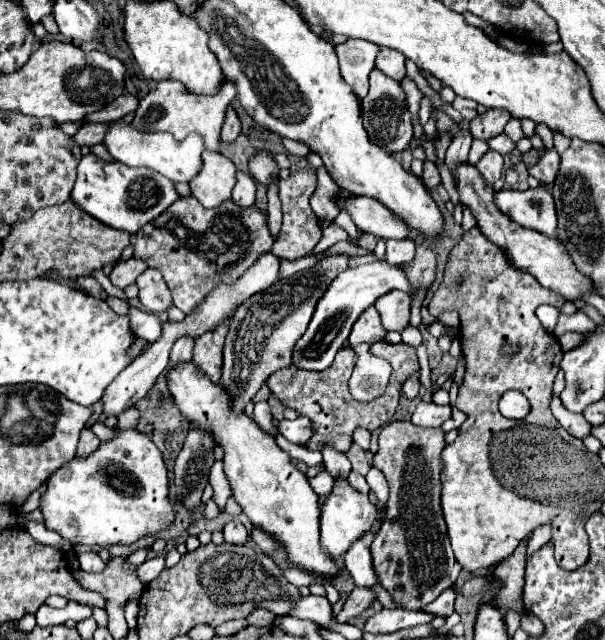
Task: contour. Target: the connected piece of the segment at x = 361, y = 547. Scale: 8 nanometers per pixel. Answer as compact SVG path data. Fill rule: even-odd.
M364 532L344 554L344 566L352 574L356 586L372 586L378 582L372 570L372 556L370 556L372 538L374 532Z

